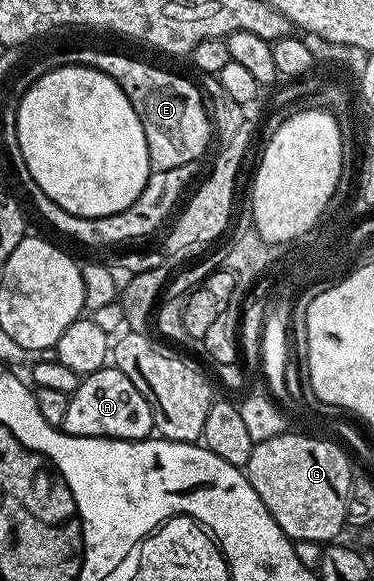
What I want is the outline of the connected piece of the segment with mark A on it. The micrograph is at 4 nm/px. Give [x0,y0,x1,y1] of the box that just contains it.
[61,364,155,442]

